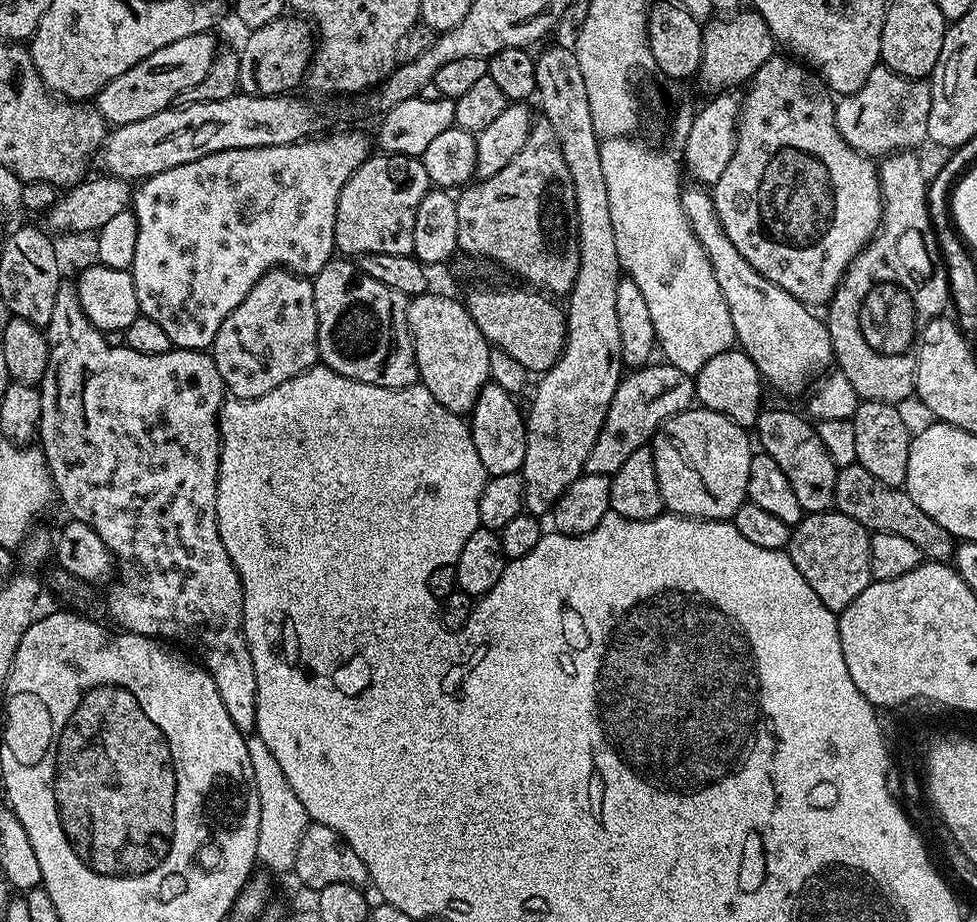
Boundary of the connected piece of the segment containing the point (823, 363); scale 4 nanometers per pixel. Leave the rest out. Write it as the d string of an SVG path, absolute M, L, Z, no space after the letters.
M704 186L691 187L685 187L682 191L682 209L709 258L714 277L729 304L739 351L745 352L752 359L761 377L769 385L772 383L780 392L798 395L808 383L811 385L817 377L833 367L834 357L827 323L821 317L819 320L812 313L815 311L794 298L794 294L786 294L782 286L774 286L774 282L758 274L758 270L754 270L754 266L750 266L750 262L738 254L734 242L726 238L726 230L722 230L722 222L718 222L718 210L712 201L711 191Z

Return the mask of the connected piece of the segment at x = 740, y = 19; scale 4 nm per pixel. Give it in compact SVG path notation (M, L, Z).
M741 10L735 12L733 16L729 16L727 18L716 18L711 21L704 28L704 49L702 50L702 62L700 63L700 70L698 73L698 80L701 80L702 83L705 84L708 88L716 88L712 90L736 90L741 86L739 84L747 85L749 81L752 79L752 75L756 73L761 66L767 62L769 58L777 51L778 45L776 43L776 39L772 36L772 31L770 30L770 26L766 26L766 22L764 19L756 13L754 10Z

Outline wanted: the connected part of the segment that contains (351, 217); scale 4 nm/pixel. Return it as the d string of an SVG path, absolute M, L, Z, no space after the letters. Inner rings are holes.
M372 154L342 186L334 226L337 249L345 257L366 254L412 255L414 214L427 194L430 181L423 159L414 156Z

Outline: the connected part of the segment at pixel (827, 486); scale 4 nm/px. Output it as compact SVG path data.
M772 408L761 411L760 419L756 421L754 429L755 439L760 439L759 447L782 469L794 495L804 507L805 513L826 512L835 505L834 482L838 471L838 464L832 461L828 448L822 437L816 433L812 424L807 424L796 412L788 408Z

